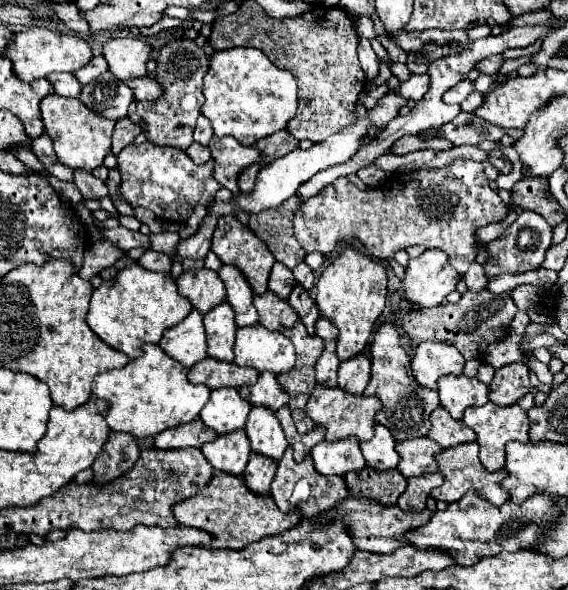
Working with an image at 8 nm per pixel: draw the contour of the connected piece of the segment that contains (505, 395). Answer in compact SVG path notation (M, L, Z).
M509 363L507 367L497 369L489 385L489 401L499 407L515 405L531 389L527 371L525 363Z

